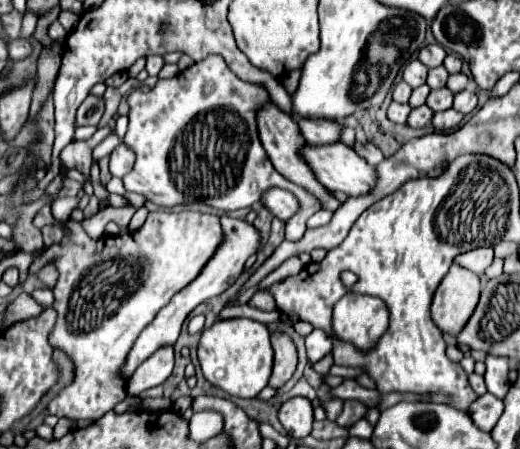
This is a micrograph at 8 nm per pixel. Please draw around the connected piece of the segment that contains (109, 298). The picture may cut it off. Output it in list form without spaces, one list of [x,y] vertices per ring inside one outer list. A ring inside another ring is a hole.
[[[154,211],[148,215],[140,231],[130,231],[124,235],[102,235],[98,239],[88,237],[88,233],[76,221],[68,221],[66,227],[68,233],[62,237],[62,241],[50,245],[29,268],[29,274],[32,274],[41,270],[46,263],[54,261],[60,271],[58,283],[52,289],[52,307],[58,317],[50,333],[50,345],[64,351],[74,363],[74,381],[48,403],[48,413],[74,421],[100,419],[126,397],[126,383],[118,377],[118,369],[124,365],[132,343],[140,331],[156,317],[156,313],[168,305],[172,295],[200,275],[204,265],[212,259],[218,245],[222,243],[224,231],[216,215],[200,211]]]

